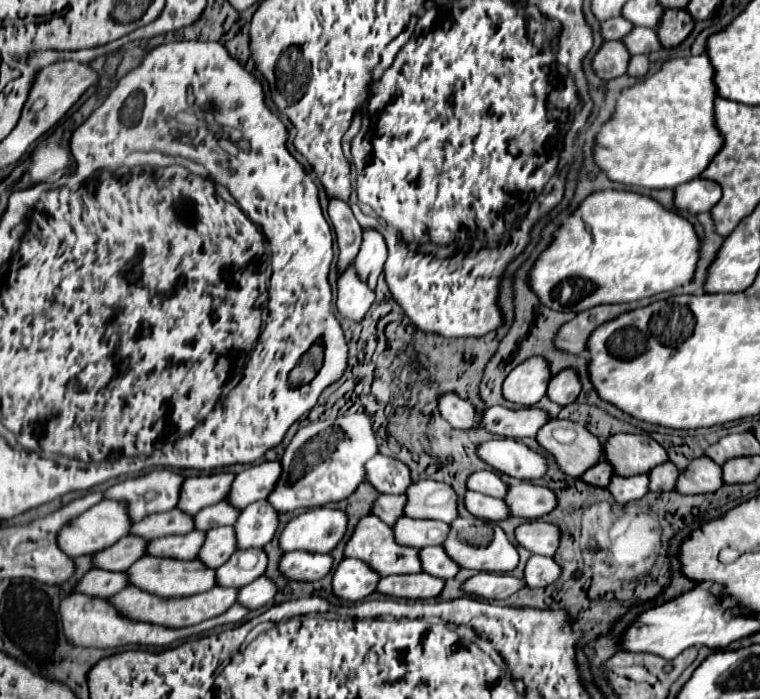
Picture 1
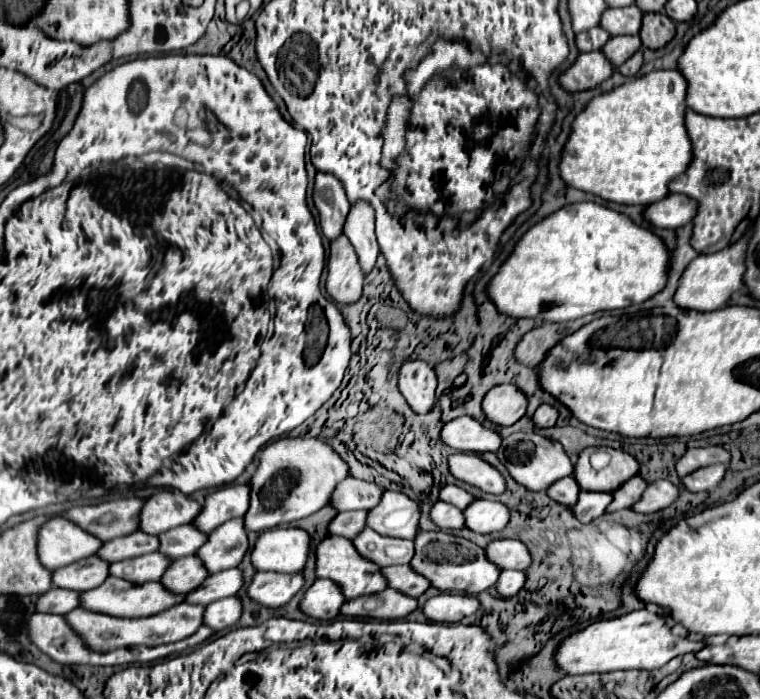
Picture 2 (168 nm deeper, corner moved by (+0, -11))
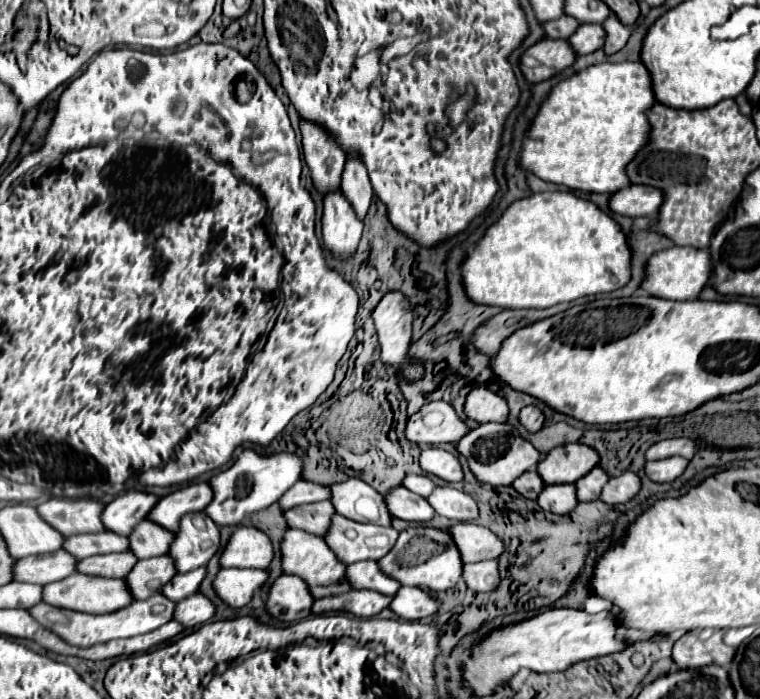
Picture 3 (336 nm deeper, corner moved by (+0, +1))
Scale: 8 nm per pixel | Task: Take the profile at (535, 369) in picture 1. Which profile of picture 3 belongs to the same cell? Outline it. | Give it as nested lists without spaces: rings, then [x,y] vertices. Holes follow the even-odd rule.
[[[477,387],[465,399],[465,415],[477,423],[489,423],[489,421],[505,423],[509,407],[503,397],[491,393],[485,387]]]

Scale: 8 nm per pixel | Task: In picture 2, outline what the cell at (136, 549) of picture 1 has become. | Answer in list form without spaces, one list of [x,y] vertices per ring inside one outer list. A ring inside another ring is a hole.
[[[93,555],[73,563],[71,567],[61,567],[53,571],[53,587],[75,589],[75,591],[89,591],[99,587],[109,577],[111,563]]]

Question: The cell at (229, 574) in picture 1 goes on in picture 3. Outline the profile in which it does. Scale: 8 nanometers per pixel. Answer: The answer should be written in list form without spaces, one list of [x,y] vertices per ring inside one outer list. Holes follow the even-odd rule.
[[[199,567],[195,571],[187,571],[183,575],[175,575],[169,583],[165,583],[165,587],[163,587],[161,593],[167,599],[171,599],[171,601],[177,603],[177,601],[181,601],[181,599],[197,593],[203,575],[205,575],[205,567]]]

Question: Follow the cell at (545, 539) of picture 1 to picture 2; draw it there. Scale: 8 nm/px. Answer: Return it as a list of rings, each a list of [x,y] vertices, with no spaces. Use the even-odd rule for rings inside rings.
[[[519,539],[491,541],[487,545],[487,555],[491,555],[491,559],[495,559],[495,563],[499,563],[499,567],[503,567],[503,569],[525,571],[533,563],[529,547],[525,543],[521,543]]]

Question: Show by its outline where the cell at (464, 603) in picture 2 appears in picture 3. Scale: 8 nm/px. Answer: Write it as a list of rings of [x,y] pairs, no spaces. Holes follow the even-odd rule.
[[[401,587],[389,603],[389,609],[399,619],[407,619],[407,621],[431,617],[437,611],[437,607],[439,603],[427,591],[419,591],[415,587]]]

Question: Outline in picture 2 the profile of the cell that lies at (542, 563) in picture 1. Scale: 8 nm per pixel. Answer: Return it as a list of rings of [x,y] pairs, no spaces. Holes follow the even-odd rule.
[[[507,569],[507,571],[503,571],[497,589],[499,589],[501,597],[513,597],[525,587],[525,581],[527,581],[527,573],[525,571]]]

